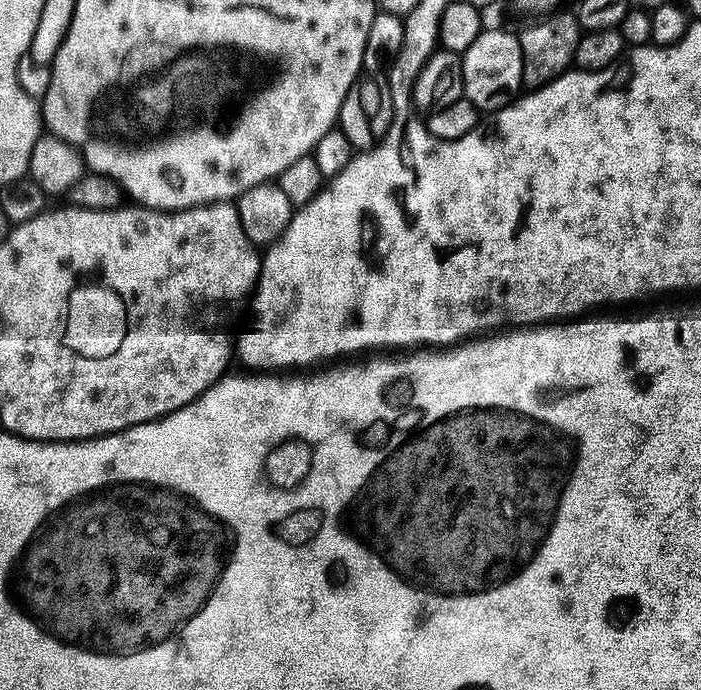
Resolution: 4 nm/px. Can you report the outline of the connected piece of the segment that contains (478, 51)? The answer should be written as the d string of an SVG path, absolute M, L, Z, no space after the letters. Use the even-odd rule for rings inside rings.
M503 27L482 30L478 38L474 38L474 42L470 42L470 46L462 53L460 65L464 79L463 99L468 100L484 114L497 112L511 104L522 88L520 42L513 33L511 36L504 31Z

